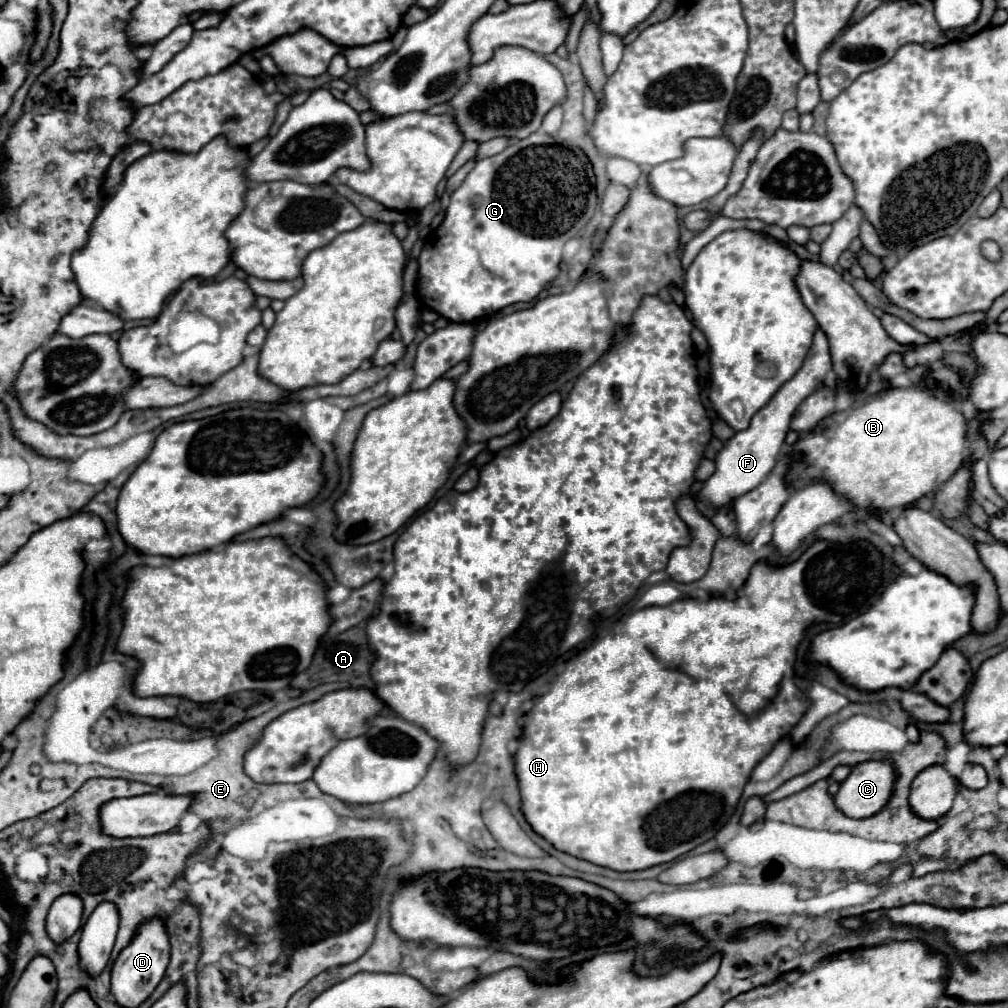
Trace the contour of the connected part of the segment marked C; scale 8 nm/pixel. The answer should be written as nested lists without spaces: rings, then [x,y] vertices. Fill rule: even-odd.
[[[861,762],[853,766],[847,780],[843,780],[839,792],[835,794],[835,804],[849,818],[869,818],[877,814],[877,810],[881,810],[885,802],[889,802],[889,794],[893,794],[893,778],[897,778],[897,774],[893,774],[893,766],[889,766],[889,762]]]

